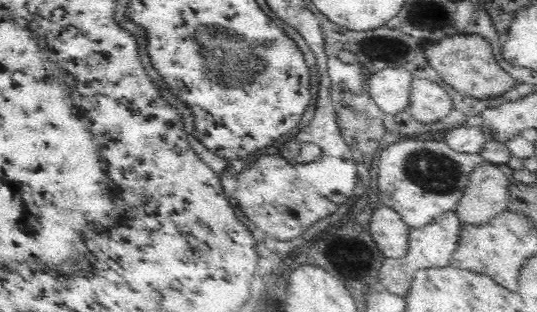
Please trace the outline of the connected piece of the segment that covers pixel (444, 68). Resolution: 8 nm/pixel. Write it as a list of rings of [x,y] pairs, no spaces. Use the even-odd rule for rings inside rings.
[[[452,35],[428,45],[426,55],[428,55],[428,64],[437,71],[440,79],[465,96],[488,99],[502,95],[518,84],[512,75],[498,65],[486,36]]]

